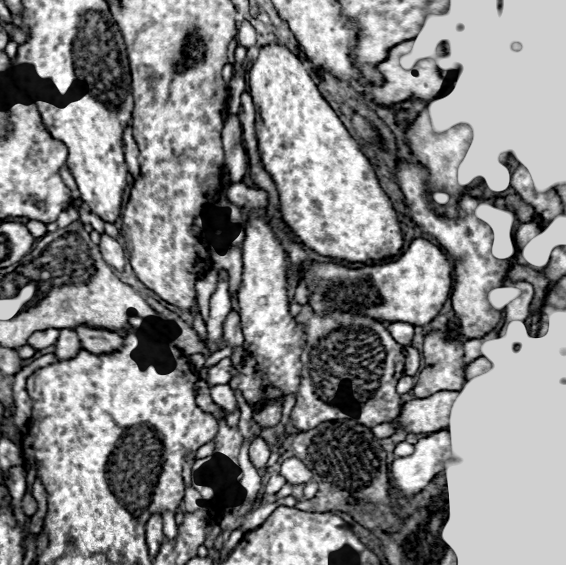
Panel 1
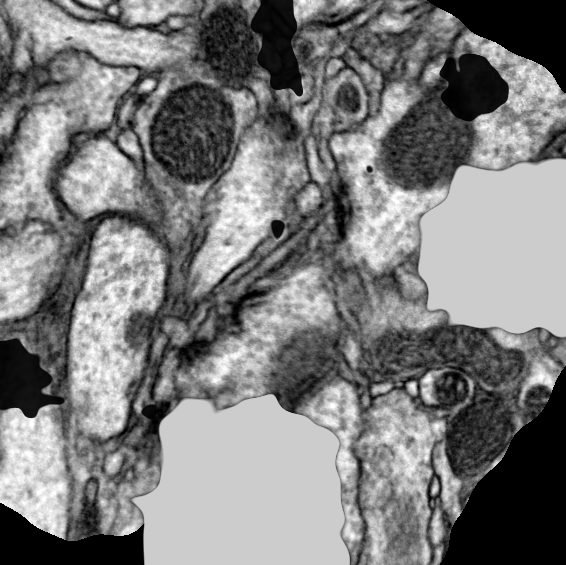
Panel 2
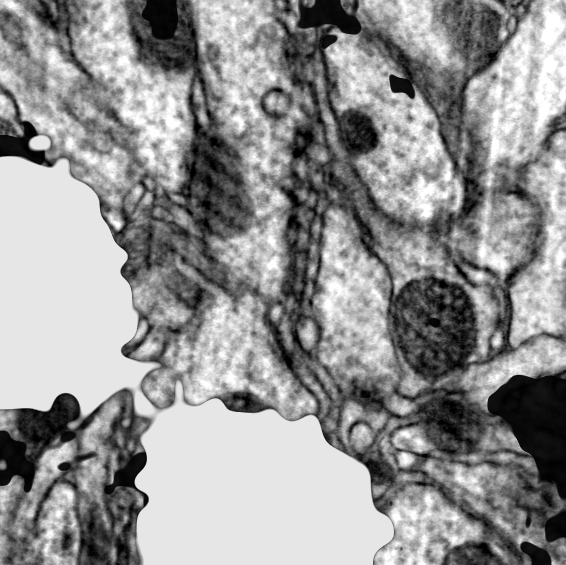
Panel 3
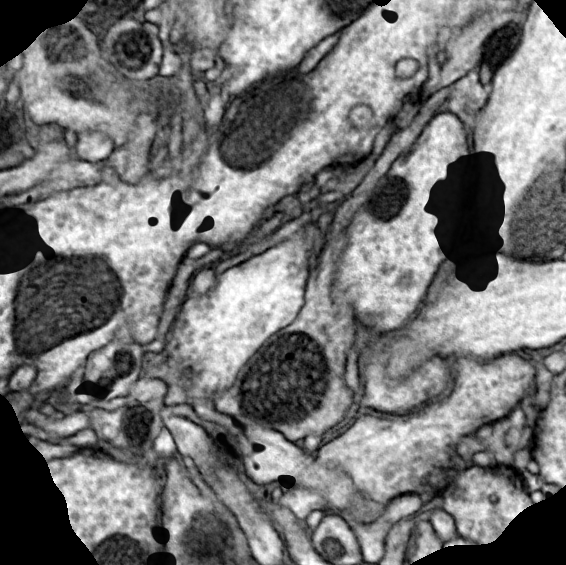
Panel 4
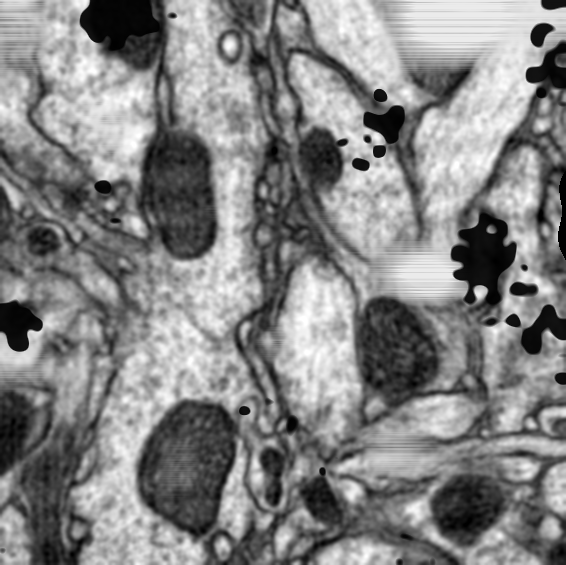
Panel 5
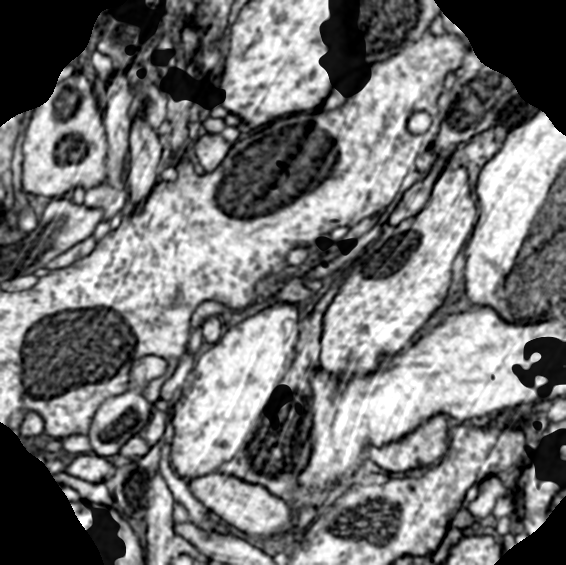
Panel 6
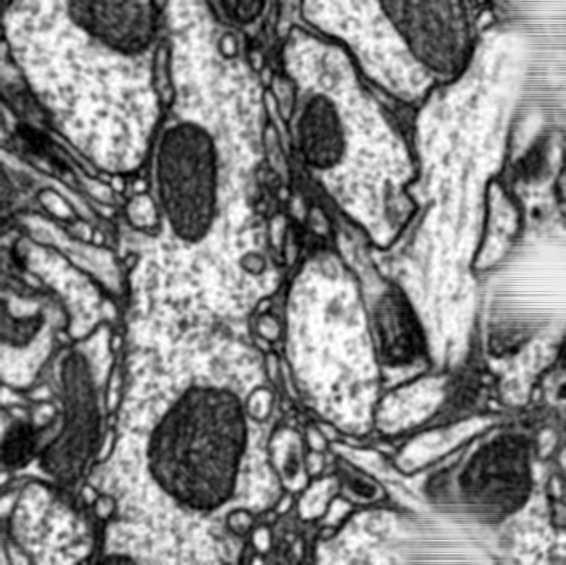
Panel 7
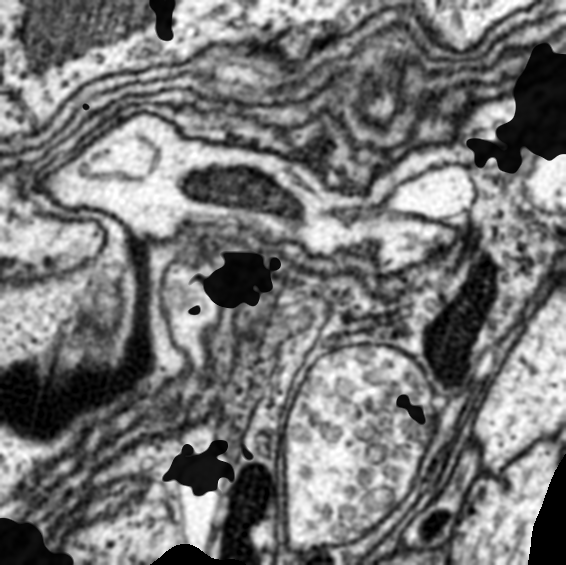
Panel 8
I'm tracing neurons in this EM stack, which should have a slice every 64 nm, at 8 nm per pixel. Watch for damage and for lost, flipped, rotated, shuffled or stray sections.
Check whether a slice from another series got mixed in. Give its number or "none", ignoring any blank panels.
8

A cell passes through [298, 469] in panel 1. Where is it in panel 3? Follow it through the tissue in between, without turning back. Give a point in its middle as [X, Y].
[414, 438]

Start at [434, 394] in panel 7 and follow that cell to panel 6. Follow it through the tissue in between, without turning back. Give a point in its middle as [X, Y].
[251, 509]

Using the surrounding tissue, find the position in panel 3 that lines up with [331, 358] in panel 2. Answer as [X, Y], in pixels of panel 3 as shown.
[201, 206]

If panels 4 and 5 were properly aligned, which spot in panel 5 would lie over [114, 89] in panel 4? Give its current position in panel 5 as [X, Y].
[58, 285]

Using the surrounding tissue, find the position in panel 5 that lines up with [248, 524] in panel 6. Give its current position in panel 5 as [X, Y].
[431, 428]

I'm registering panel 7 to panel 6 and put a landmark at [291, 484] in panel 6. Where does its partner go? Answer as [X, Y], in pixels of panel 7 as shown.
[439, 352]

